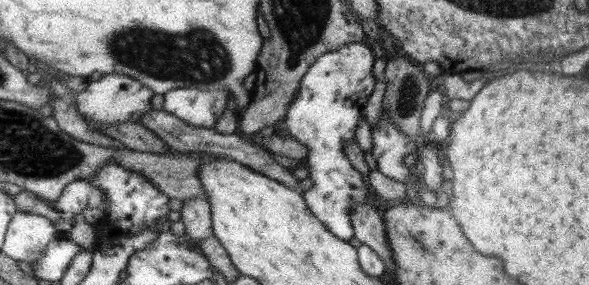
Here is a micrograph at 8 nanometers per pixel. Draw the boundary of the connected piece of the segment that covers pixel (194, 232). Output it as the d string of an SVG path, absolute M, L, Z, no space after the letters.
M206 197L183 200L181 221L185 224L185 232L196 245L213 234L210 207Z

